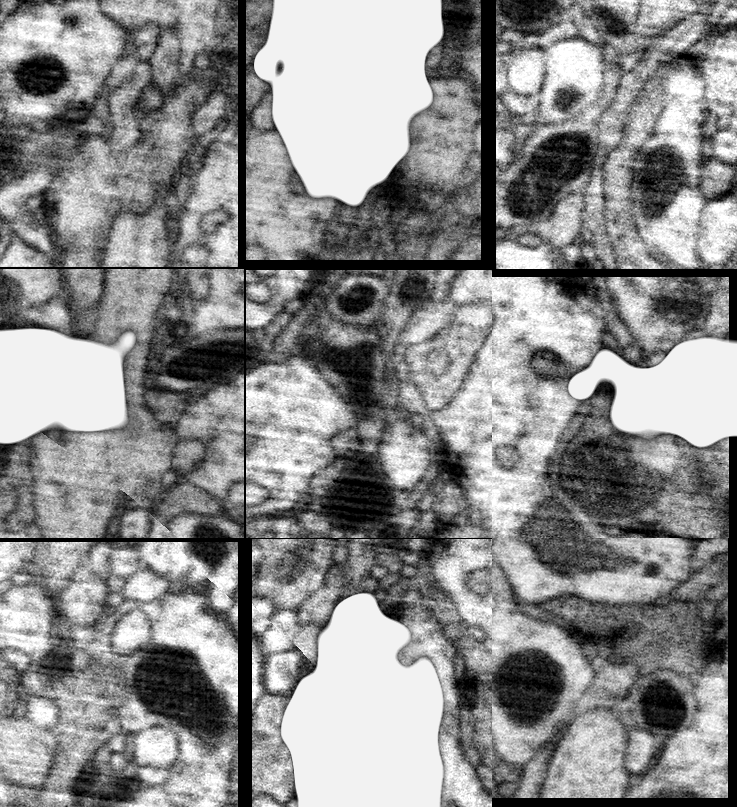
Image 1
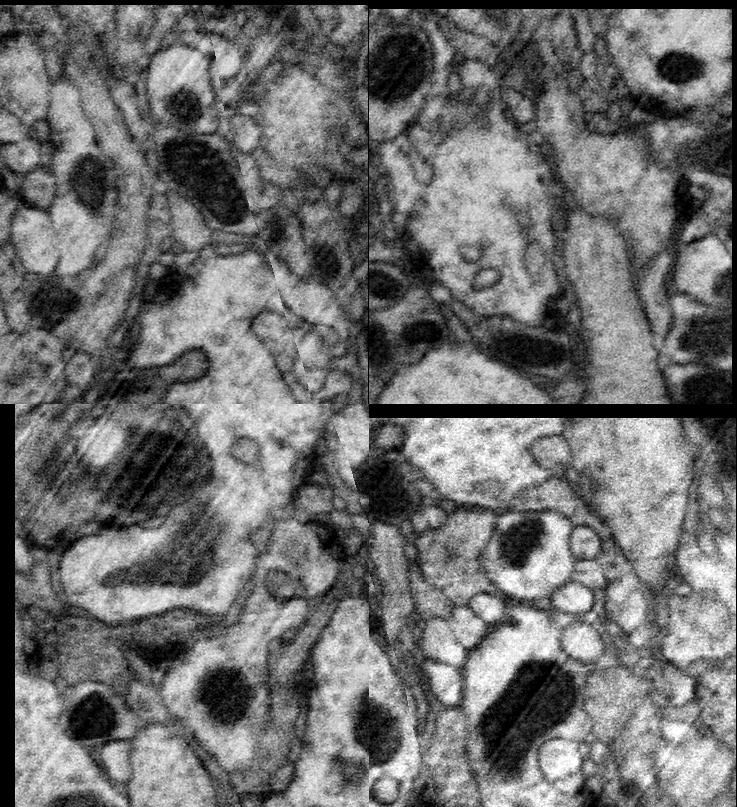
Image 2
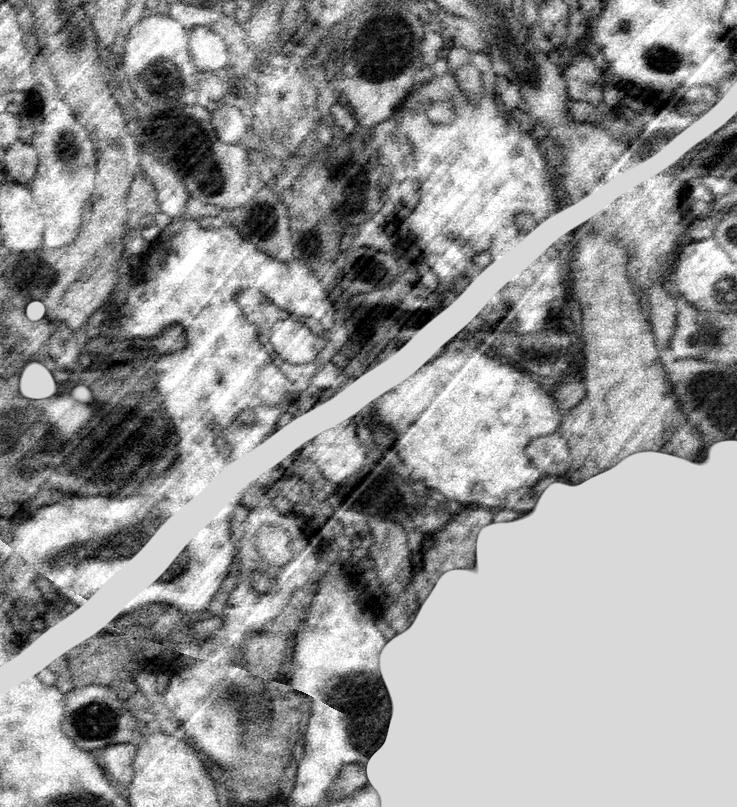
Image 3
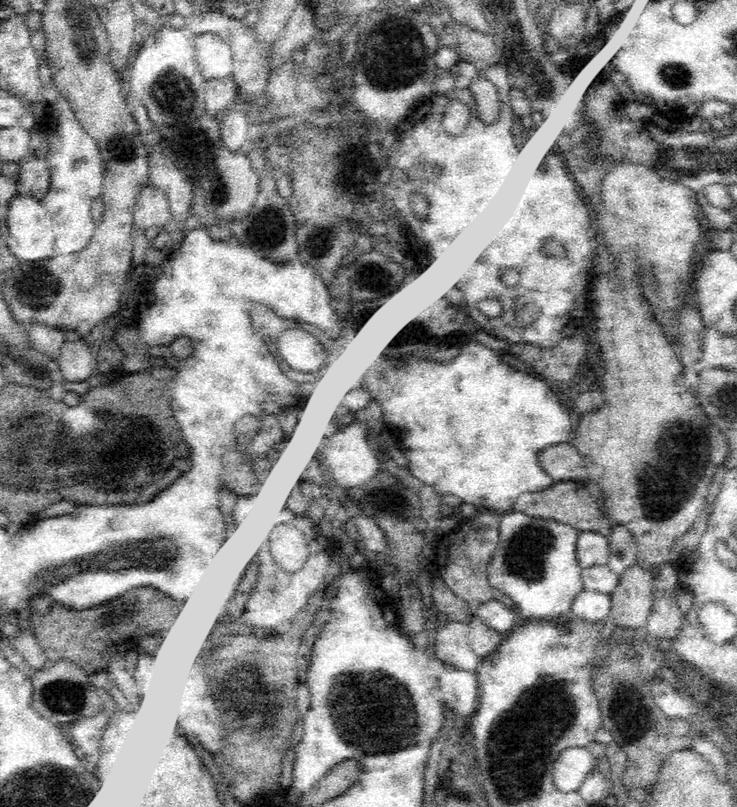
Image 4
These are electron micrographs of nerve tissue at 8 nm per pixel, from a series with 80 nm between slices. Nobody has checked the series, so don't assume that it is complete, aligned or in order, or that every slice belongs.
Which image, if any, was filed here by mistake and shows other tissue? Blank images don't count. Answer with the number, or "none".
none

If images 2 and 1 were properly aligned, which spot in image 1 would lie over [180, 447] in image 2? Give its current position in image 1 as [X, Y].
[574, 453]

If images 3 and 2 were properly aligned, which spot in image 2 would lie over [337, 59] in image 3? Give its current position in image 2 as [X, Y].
[353, 69]

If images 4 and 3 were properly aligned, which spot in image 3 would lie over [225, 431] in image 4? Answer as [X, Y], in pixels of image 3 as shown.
[218, 423]

